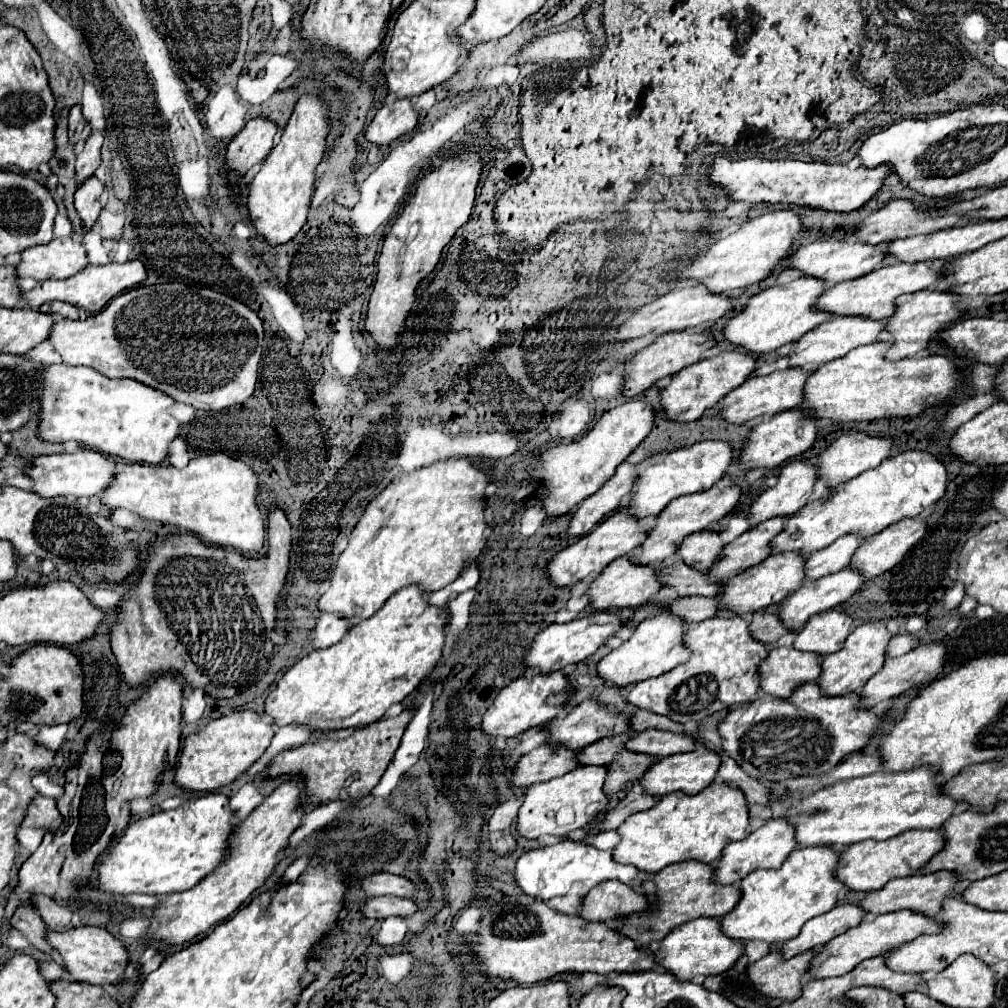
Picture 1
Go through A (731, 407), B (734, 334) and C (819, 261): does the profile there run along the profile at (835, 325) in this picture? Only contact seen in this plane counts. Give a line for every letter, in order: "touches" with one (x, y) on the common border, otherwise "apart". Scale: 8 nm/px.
A: touches (798, 367)
B: touches (813, 327)
C: apart

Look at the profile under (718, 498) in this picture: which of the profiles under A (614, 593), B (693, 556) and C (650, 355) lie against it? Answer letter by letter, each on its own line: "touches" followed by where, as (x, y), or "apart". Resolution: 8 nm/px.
A: touches (640, 564)
B: touches (689, 535)
C: apart

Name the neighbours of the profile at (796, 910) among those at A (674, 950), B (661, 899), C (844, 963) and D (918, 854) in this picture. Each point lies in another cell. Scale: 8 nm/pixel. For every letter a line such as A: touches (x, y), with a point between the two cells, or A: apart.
A: touches (727, 935)
B: touches (736, 902)
C: apart
D: touches (835, 867)

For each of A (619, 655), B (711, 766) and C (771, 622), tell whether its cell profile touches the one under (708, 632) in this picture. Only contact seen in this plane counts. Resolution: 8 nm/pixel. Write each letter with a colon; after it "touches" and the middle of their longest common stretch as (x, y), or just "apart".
A: touches (669, 669)
B: apart
C: touches (751, 635)

